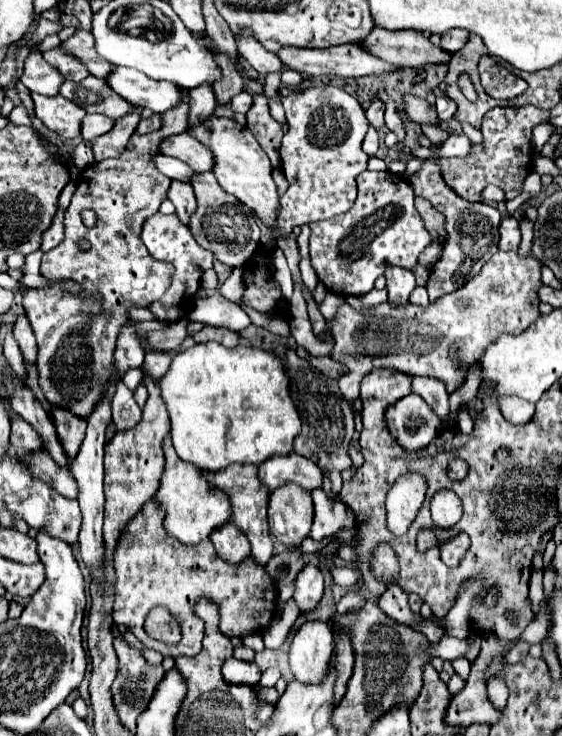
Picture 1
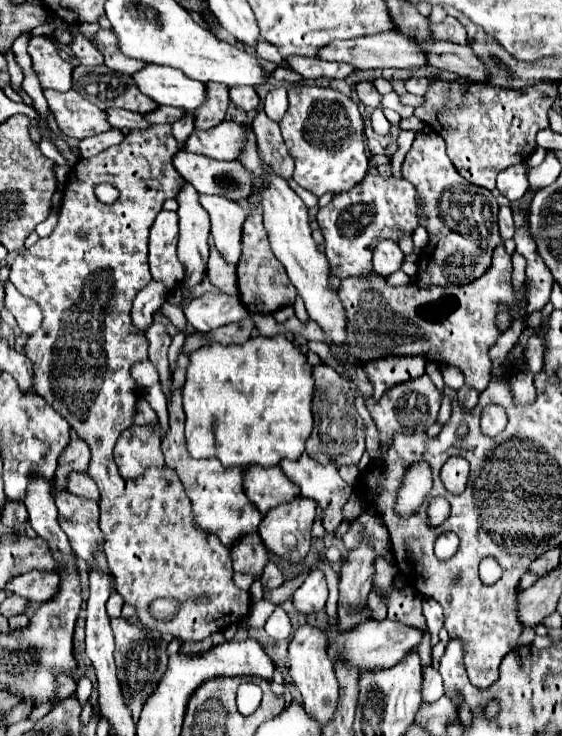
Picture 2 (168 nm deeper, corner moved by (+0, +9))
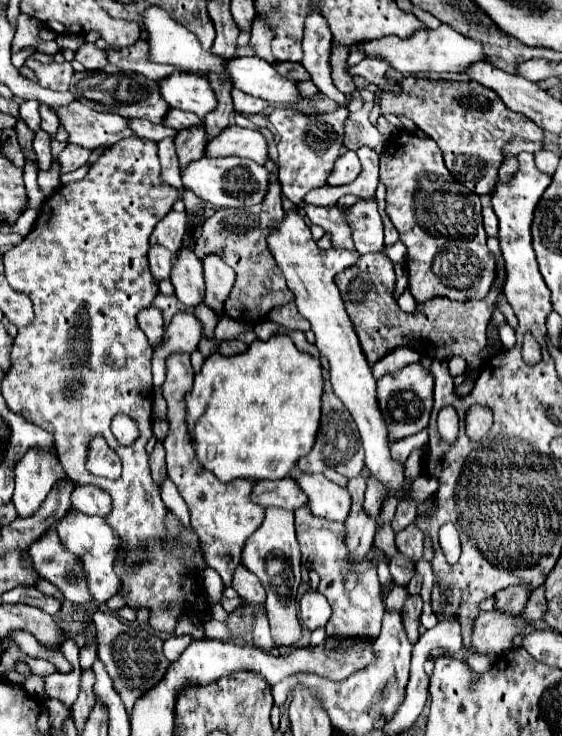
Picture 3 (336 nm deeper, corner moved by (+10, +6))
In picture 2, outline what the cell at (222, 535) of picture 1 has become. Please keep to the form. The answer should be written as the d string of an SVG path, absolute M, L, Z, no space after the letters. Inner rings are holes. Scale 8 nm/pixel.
M258 534L244 536L238 544L232 546L230 554L232 554L234 570L242 574L252 574L254 578L260 578L264 566L270 562L270 554L266 552Z

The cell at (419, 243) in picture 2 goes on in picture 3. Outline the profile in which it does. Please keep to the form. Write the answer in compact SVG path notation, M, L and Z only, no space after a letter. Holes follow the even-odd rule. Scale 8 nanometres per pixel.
M396 241L392 247L386 247L386 255L390 257L390 261L394 263L404 263L406 257L406 247L402 241Z

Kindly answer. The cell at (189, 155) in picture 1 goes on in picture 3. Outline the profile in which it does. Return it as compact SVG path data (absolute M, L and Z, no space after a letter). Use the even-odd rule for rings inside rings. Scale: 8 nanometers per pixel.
M230 125L224 131L220 131L214 139L208 141L204 155L206 157L228 157L228 155L246 157L262 165L268 159L268 145L258 131Z

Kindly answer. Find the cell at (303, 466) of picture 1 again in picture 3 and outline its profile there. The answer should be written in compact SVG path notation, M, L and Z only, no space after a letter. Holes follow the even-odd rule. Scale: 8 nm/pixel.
M294 473L294 481L306 493L308 503L306 507L312 515L330 519L330 521L344 521L350 511L350 495L346 487L340 487L326 479L322 473Z

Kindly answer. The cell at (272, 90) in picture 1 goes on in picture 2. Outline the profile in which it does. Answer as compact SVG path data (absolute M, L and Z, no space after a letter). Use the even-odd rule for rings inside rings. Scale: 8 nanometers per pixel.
M289 56L287 62L294 71L302 74L304 78L346 78L356 68L352 64L344 62L326 62L320 58L308 58L303 56Z

